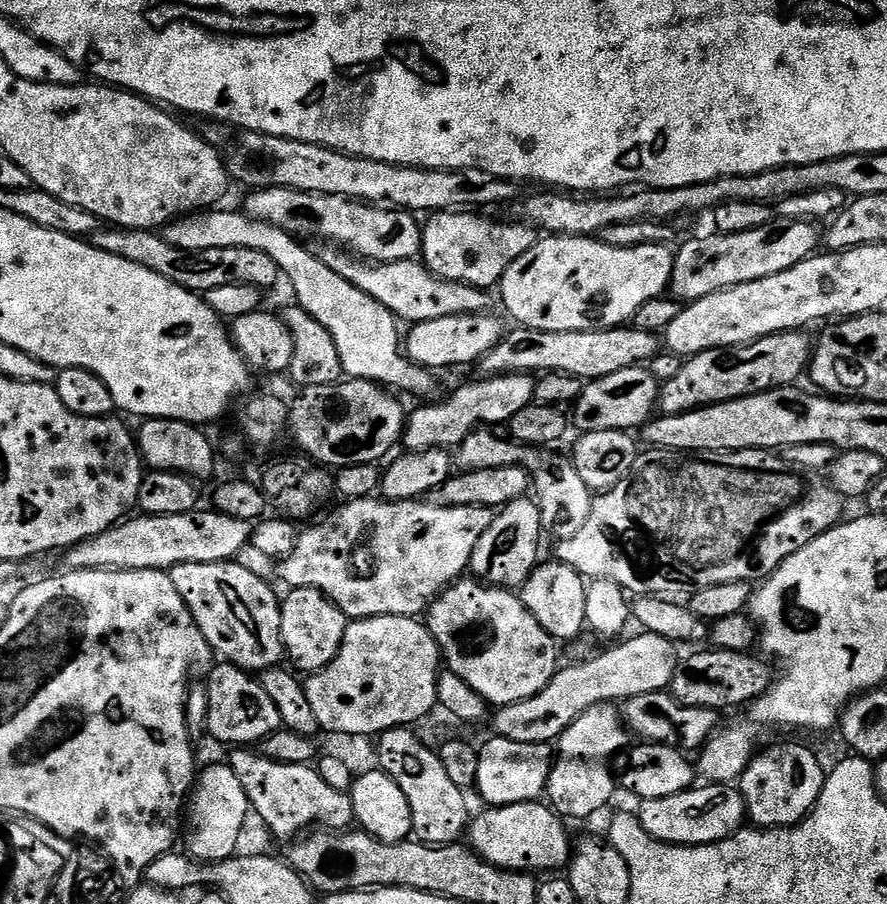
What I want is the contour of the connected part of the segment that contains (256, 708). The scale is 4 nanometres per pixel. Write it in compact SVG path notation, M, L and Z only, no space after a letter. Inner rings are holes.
M220 662L207 676L206 687L210 698L207 731L209 737L213 736L224 744L236 744L232 746L256 746L270 734L281 731L278 706L274 706L274 698L270 698L266 690L262 690L255 675L245 672L243 668L237 668L234 664Z

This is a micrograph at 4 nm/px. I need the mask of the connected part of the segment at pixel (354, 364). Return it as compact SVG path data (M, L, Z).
M201 210L190 212L187 216L179 216L170 224L165 224L162 235L170 246L178 246L178 250L226 250L227 248L249 248L250 250L262 250L276 265L279 266L281 273L292 283L292 292L296 295L295 303L310 318L322 322L326 330L330 330L330 338L334 338L334 346L338 346L338 358L342 358L344 376L354 380L373 380L374 383L381 385L397 393L409 392L412 396L421 396L421 401L428 402L433 399L436 392L436 380L431 371L423 368L420 364L415 364L409 360L402 351L402 340L390 333L398 327L398 321L382 302L374 302L370 294L362 294L358 286L346 282L342 274L334 274L326 262L322 262L319 255L308 248L303 248L301 241L293 236L291 232L282 230L273 224L267 224L261 220L253 220L251 216L243 211L237 212L216 212L220 210Z

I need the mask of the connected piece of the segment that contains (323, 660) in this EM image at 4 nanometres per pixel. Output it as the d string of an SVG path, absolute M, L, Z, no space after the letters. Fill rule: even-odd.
M312 587L293 588L281 603L283 644L289 661L304 674L318 672L340 652L342 638L350 621L324 592Z

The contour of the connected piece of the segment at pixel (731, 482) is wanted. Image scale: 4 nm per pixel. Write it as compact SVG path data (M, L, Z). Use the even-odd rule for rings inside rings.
M652 448L648 452L641 451L636 457L634 466L630 470L630 474L626 474L626 478L622 478L622 482L618 482L618 486L614 486L609 492L601 492L592 501L592 509L590 510L590 518L586 522L586 526L582 526L582 530L578 534L574 534L574 538L566 538L565 540L555 541L556 547L555 559L561 564L570 566L580 576L591 578L592 580L609 580L614 582L619 588L624 589L625 592L631 594L633 597L639 598L641 596L662 596L665 598L680 598L680 595L691 594L698 590L706 590L706 586L722 586L726 582L742 582L747 584L749 582L763 582L771 576L772 571L783 562L786 558L790 558L790 554L794 554L798 550L802 550L810 542L814 542L814 538L818 538L822 534L826 534L829 530L841 523L842 517L845 515L844 504L846 505L845 497L841 496L831 483L819 471L808 471L798 465L792 465L790 462L783 460L780 454L772 450L765 450L763 448L739 448L737 452L671 452L669 448Z

